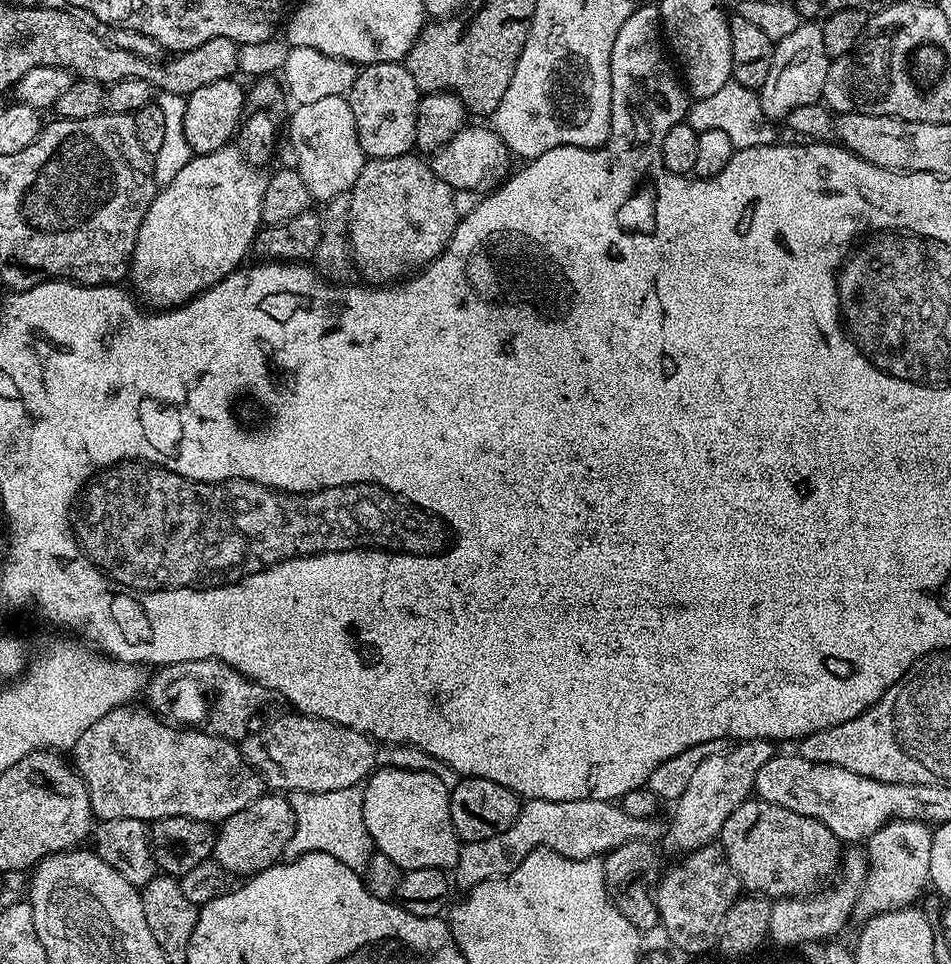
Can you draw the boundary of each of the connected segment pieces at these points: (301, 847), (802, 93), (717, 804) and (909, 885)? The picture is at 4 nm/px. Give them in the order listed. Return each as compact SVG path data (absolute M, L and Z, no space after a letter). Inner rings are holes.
M293 792L290 796L296 825L294 826L294 838L286 846L284 856L295 858L304 852L325 852L338 862L357 870L363 869L364 861L374 851L371 838L365 835L363 816L359 807L331 808L324 804L325 793L322 792Z
M802 22L794 34L775 41L770 62L770 74L758 95L765 117L773 122L783 121L798 106L815 104L820 100L822 86L826 82L829 57L822 42L822 30L816 22Z
M745 740L733 743L731 746L725 747L724 751L716 752L710 758L706 758L694 770L689 785L686 786L679 798L673 803L672 808L674 810L670 822L667 821L662 845L664 844L665 848L670 852L682 854L713 843L719 837L726 818L730 818L730 814L734 814L734 810L738 810L738 806L753 795L756 772L762 770L762 766L766 766L766 762L770 762L770 758L774 758L776 755L778 755L778 748L773 741Z
M892 820L868 837L868 873L856 899L854 916L857 921L863 922L880 912L892 912L917 903L920 891L930 884L932 833L933 829L922 820Z

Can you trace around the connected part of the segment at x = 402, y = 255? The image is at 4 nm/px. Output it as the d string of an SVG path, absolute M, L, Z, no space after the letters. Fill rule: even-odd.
M416 154L367 159L350 195L350 260L355 271L357 268L372 286L395 284L424 269L442 254L458 223L454 189L442 182L431 165Z

